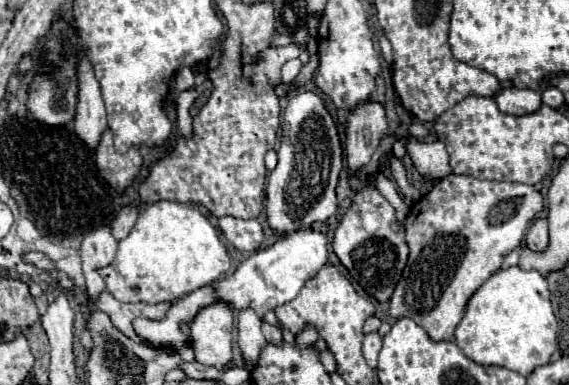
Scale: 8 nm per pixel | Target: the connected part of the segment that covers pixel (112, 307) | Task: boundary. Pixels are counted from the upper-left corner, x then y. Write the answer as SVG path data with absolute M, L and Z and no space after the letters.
M103 292L101 298L93 304L93 306L83 306L85 312L91 312L93 308L97 310L103 310L109 314L111 322L125 334L129 336L131 340L139 342L139 344L145 344L149 348L155 348L151 346L149 342L143 342L143 338L139 338L133 330L133 320L135 318L149 318L149 320L161 320L167 310L171 308L173 304L171 302L161 302L161 304L125 304L125 302L119 302L117 298L113 298L109 292Z

